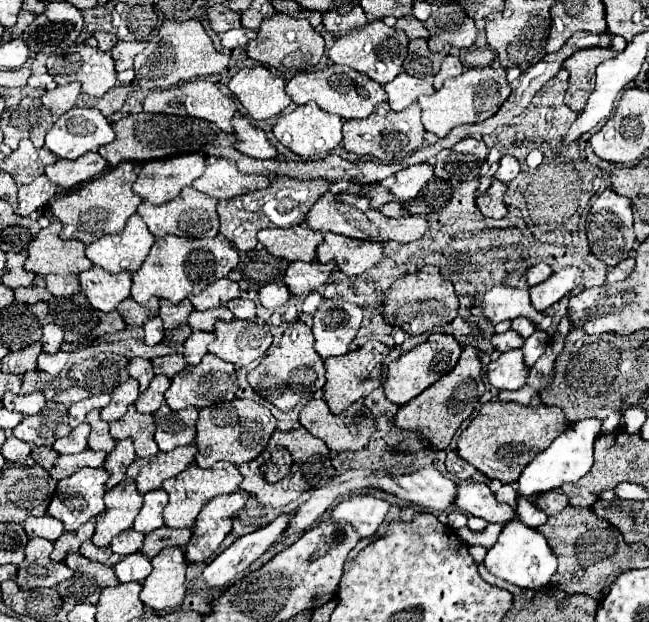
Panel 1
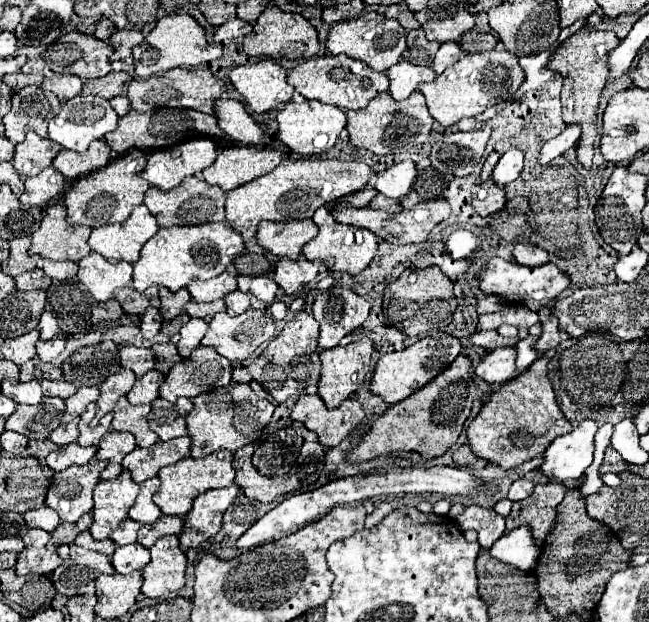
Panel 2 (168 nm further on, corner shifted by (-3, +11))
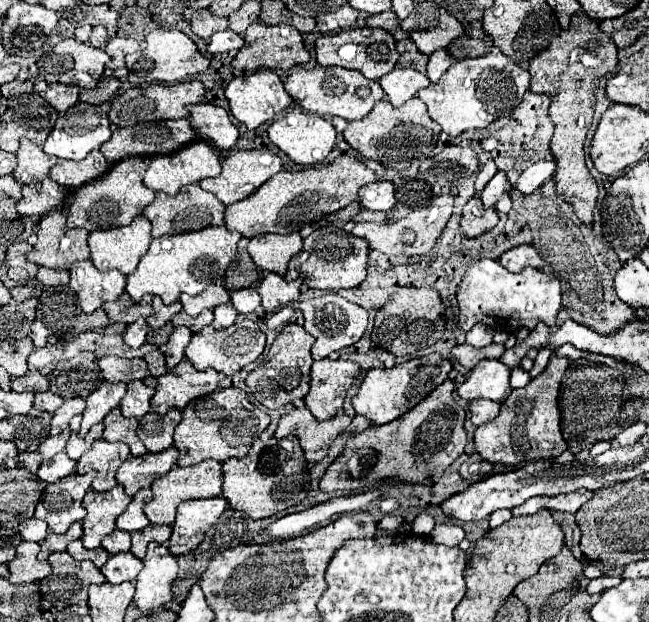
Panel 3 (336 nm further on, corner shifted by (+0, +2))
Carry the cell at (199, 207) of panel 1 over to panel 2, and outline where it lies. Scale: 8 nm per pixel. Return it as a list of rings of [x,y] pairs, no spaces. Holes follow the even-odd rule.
[[[185,177],[183,183],[175,189],[161,191],[157,187],[151,187],[145,193],[145,205],[149,207],[151,215],[157,219],[159,227],[171,227],[171,225],[201,225],[211,221],[225,221],[225,193],[219,187],[207,185],[199,177]]]

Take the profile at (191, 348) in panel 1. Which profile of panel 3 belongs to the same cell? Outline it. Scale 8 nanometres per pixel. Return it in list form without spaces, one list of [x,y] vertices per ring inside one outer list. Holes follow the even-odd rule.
[[[186,326],[174,328],[174,332],[172,332],[170,338],[168,338],[166,350],[164,350],[166,366],[168,366],[168,368],[174,368],[174,366],[184,358],[184,350],[186,350],[186,346],[190,344],[190,340],[192,340],[190,328],[186,328]]]

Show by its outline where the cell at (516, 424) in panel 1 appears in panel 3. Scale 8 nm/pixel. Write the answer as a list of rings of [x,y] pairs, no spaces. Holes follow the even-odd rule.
[[[552,356],[540,376],[530,380],[530,384],[526,384],[524,388],[512,390],[512,394],[502,402],[500,414],[492,422],[486,422],[476,428],[474,448],[486,462],[516,468],[536,460],[552,460],[568,448],[560,432],[560,412],[556,402],[560,378],[568,364],[568,358]]]

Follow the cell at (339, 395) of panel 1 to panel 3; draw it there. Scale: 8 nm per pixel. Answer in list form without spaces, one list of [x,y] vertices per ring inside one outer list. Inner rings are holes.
[[[324,358],[314,362],[310,376],[310,392],[304,398],[306,408],[316,420],[330,420],[340,412],[346,392],[360,384],[362,370],[350,360]]]

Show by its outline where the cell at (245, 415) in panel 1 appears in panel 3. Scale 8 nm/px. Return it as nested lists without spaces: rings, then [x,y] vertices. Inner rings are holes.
[[[222,388],[196,398],[182,410],[182,422],[174,430],[174,446],[180,450],[176,464],[192,466],[208,458],[218,462],[226,462],[228,458],[244,458],[268,424],[270,416],[248,402],[246,392],[240,388]]]

